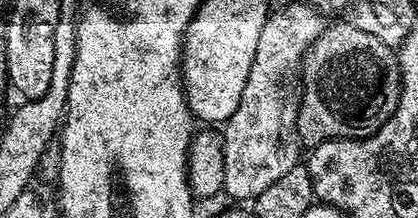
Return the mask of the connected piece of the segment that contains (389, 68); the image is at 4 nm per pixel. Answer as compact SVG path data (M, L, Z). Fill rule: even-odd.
M336 20L325 25L324 30L308 46L304 53L304 62L313 62L312 71L302 78L302 93L298 108L298 136L301 147L313 148L326 141L338 141L340 138L368 138L390 120L394 108L398 108L400 99L400 63L393 47L378 40L348 20Z

